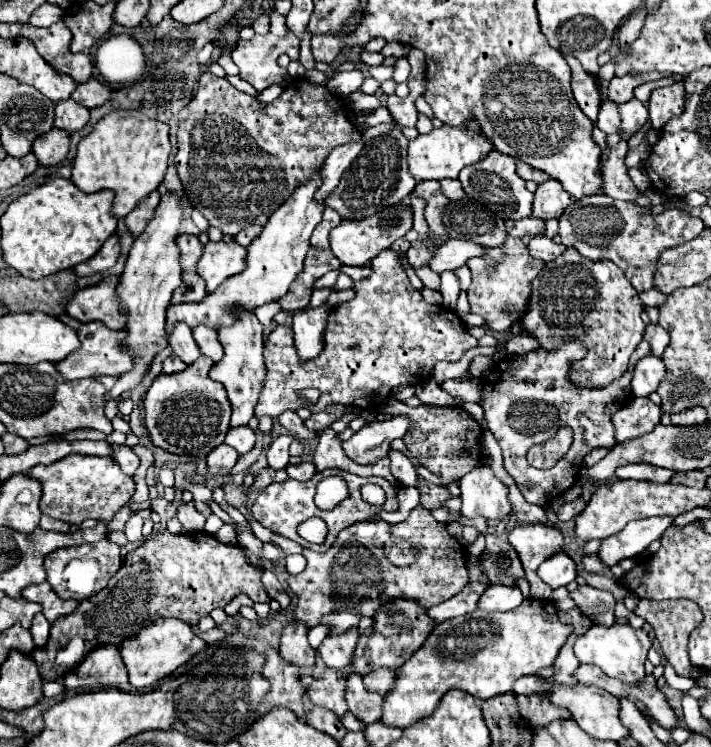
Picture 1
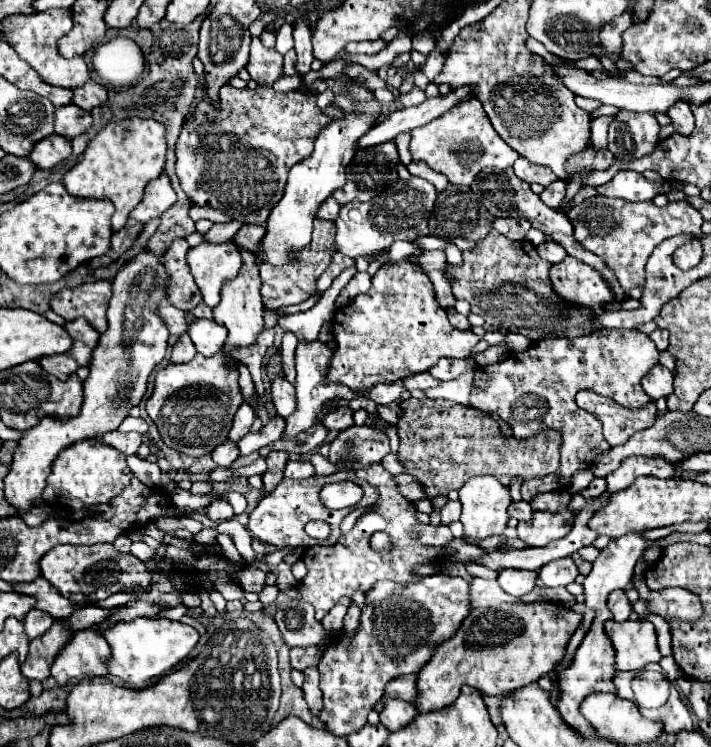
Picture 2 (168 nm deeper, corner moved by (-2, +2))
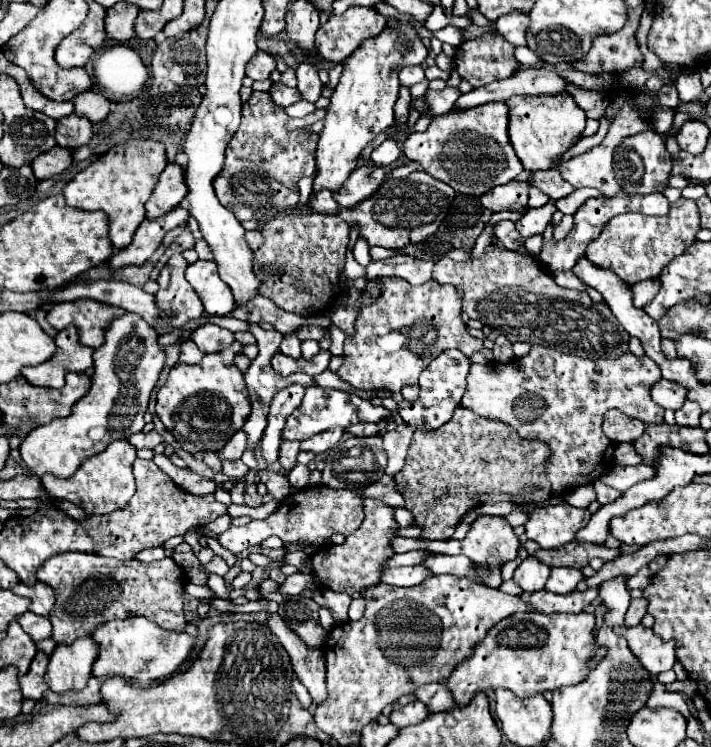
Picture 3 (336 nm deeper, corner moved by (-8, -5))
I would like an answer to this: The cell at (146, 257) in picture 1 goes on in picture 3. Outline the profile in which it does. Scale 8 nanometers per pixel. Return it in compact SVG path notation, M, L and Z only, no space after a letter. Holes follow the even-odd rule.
M124 313L114 319L106 343L94 351L92 387L68 417L58 417L48 425L32 429L20 445L20 457L28 473L42 479L46 473L54 477L70 477L88 457L104 451L112 441L128 439L144 427L144 413L150 393L166 363L166 351L158 343L158 333L138 315Z

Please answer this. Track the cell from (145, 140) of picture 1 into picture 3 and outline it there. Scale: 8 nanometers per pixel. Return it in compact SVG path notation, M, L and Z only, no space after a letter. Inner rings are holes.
M128 139L114 145L90 167L80 171L72 183L64 187L64 199L70 207L104 211L110 217L110 241L114 249L122 249L132 243L132 237L144 219L144 203L148 201L160 173L168 165L166 147L154 139Z

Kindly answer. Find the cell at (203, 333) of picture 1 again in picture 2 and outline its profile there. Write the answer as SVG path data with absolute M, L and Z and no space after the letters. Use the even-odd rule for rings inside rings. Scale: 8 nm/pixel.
M194 320L188 328L188 334L196 350L204 356L218 354L226 342L226 328L216 324L214 320Z

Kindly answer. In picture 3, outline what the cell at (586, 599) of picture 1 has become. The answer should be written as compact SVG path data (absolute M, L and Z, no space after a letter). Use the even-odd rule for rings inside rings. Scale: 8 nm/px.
M632 599L630 607L626 611L626 625L632 627L632 625L640 623L644 615L646 615L646 601L644 599Z

